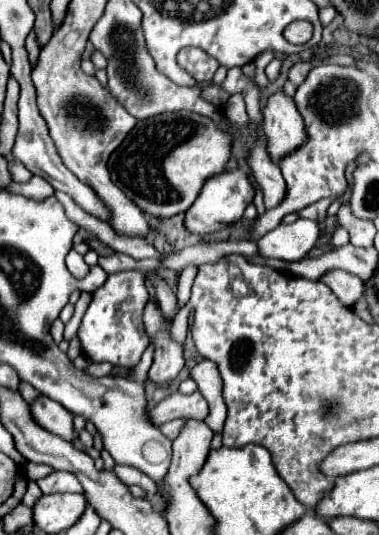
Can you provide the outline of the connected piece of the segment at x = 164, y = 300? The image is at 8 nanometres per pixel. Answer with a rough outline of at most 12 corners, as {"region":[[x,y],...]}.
{"region":[[149,279],[157,287],[157,301],[161,311],[175,319],[177,295],[161,279]]}

